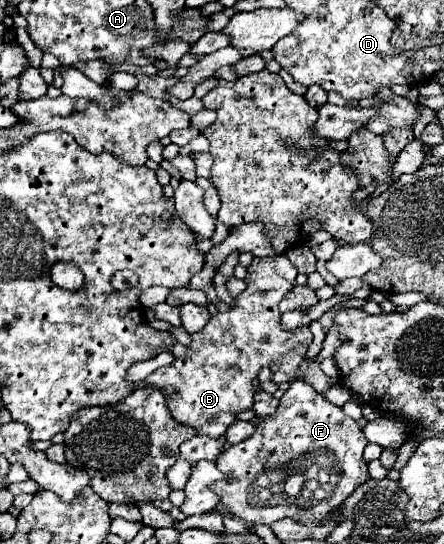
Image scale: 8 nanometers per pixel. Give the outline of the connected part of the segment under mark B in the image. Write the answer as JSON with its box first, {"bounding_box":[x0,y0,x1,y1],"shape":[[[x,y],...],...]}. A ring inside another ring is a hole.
{"bounding_box":[144,255,312,437],"shape":[[[286,255],[268,259],[254,257],[244,279],[246,289],[238,295],[236,305],[228,313],[212,315],[206,327],[192,335],[186,359],[176,359],[172,365],[160,367],[144,379],[146,385],[156,385],[164,391],[168,409],[178,423],[192,425],[200,435],[224,437],[226,429],[236,421],[236,415],[252,408],[252,379],[258,377],[263,367],[276,361],[280,367],[272,379],[276,383],[292,381],[312,343],[308,327],[292,331],[280,329],[278,303],[296,285],[296,275],[298,271]]]}

